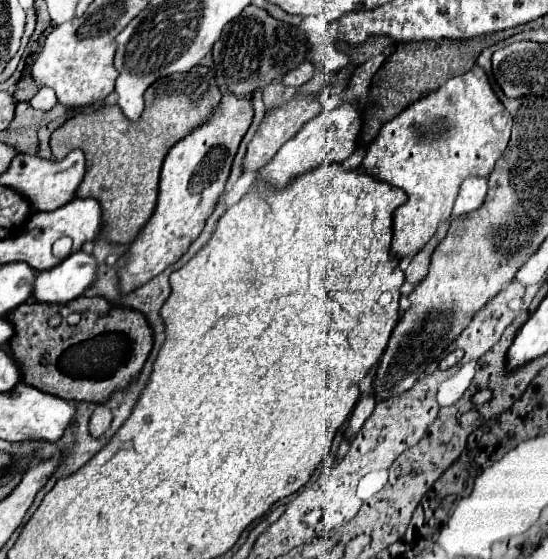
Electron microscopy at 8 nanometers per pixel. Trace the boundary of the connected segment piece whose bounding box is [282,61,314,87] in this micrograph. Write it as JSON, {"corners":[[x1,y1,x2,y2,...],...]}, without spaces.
{"corners":[[306,61,306,63,302,63,302,67,298,67,298,69,294,69,294,71,290,71,282,81,284,81,284,85,304,85,304,83,308,83,308,79,314,75,314,65,310,63,310,61]]}

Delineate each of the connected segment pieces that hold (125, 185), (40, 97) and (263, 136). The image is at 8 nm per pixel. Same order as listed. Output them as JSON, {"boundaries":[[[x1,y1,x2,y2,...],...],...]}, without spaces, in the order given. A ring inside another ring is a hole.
{"boundaries":[[[194,67,188,73,158,79,146,91,146,111,138,123,130,123,116,105,80,111,52,133,50,149,54,159,80,149,86,155,86,175,76,189,78,199,92,197,102,207,100,237,106,243,130,245,146,225,156,207,160,167,168,151,196,127,206,123,220,105,222,93,208,67]],[[40,87,40,91,30,99,30,105,34,109,40,109,40,111,50,111,56,103,58,103,56,93,50,87]],[[316,95,294,97,286,105,270,111,248,145,246,157,242,161,242,171,258,171,264,167,278,153,278,147,292,139,304,127,304,123,318,113,320,101]]]}

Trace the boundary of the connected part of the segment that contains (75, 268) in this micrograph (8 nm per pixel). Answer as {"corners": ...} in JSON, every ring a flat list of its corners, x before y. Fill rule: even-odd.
{"corners":[[84,251,62,259,56,267,40,271,34,279,34,299,38,303,68,303,94,283,96,261]]}

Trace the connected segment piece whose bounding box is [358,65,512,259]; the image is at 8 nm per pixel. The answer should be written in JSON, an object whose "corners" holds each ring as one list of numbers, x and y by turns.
{"corners":[[478,65,464,75,448,79,446,85,382,125,358,169,378,181,400,187,408,197,406,203,394,211,394,257,414,257,434,237,440,221,452,217,460,183,468,177,490,175,510,141,510,129,510,113,502,107,486,73]]}

